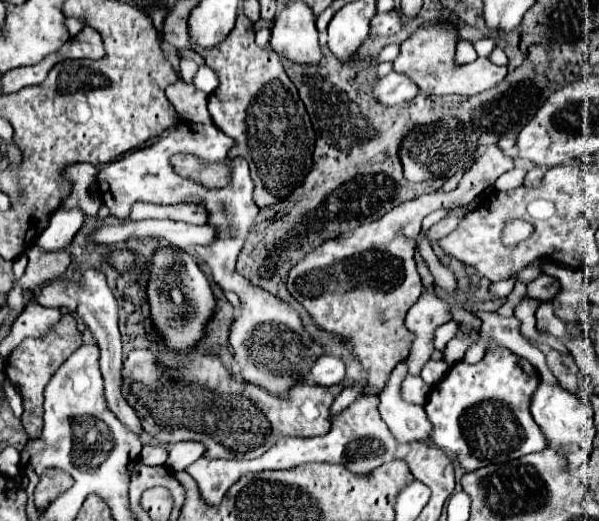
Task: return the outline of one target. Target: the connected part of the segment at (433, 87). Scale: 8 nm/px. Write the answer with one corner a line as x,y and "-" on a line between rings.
448,21
424,23
402,43
402,51
394,61
394,71
412,77
412,81
416,81
416,85
420,85
420,91
426,95
448,95
448,93
476,95
492,89
506,77
504,65
494,65
482,57
478,57
472,63
458,65
454,61
458,41
460,41
460,35
454,23
448,23

